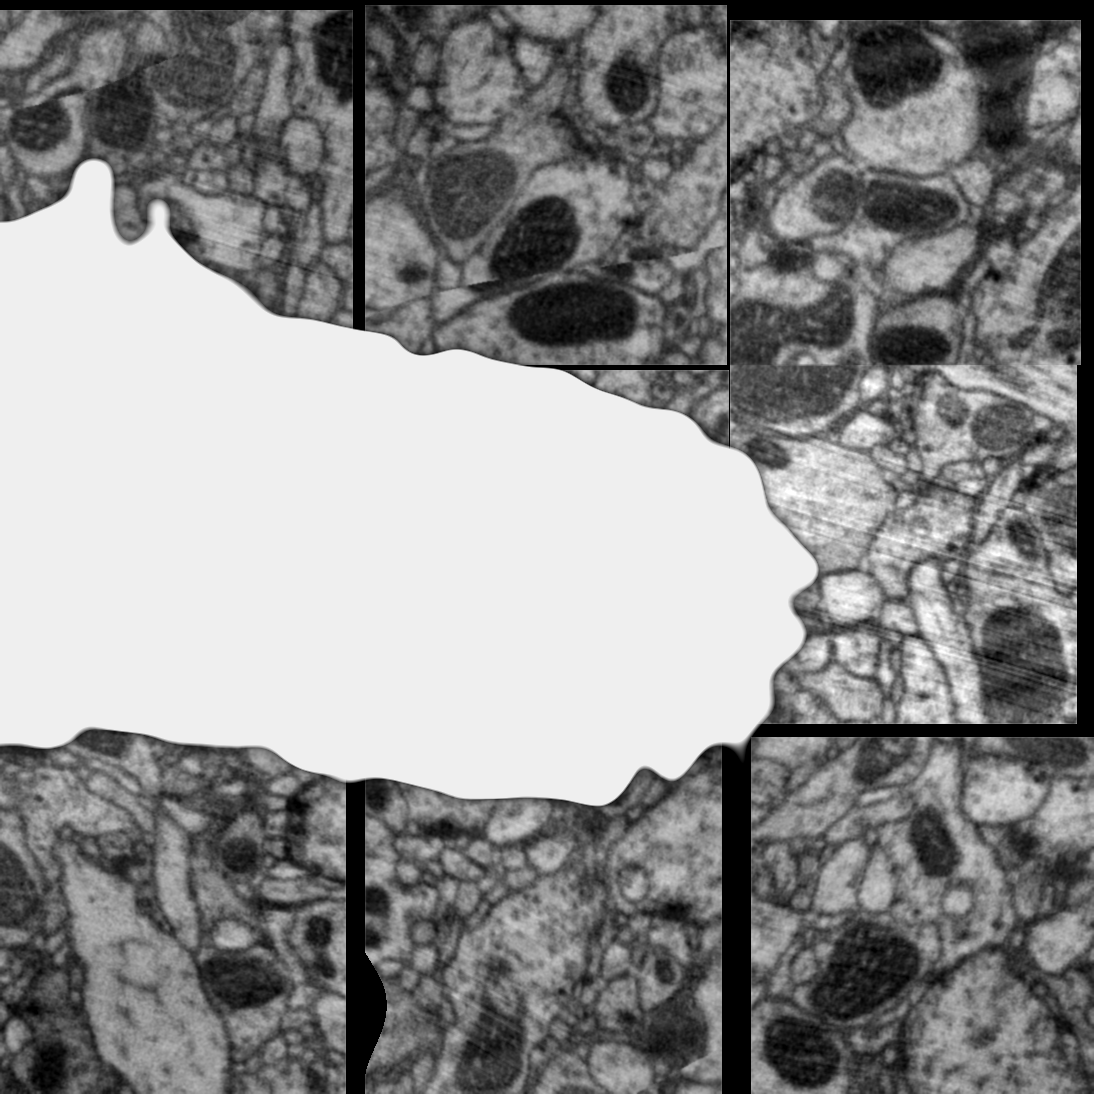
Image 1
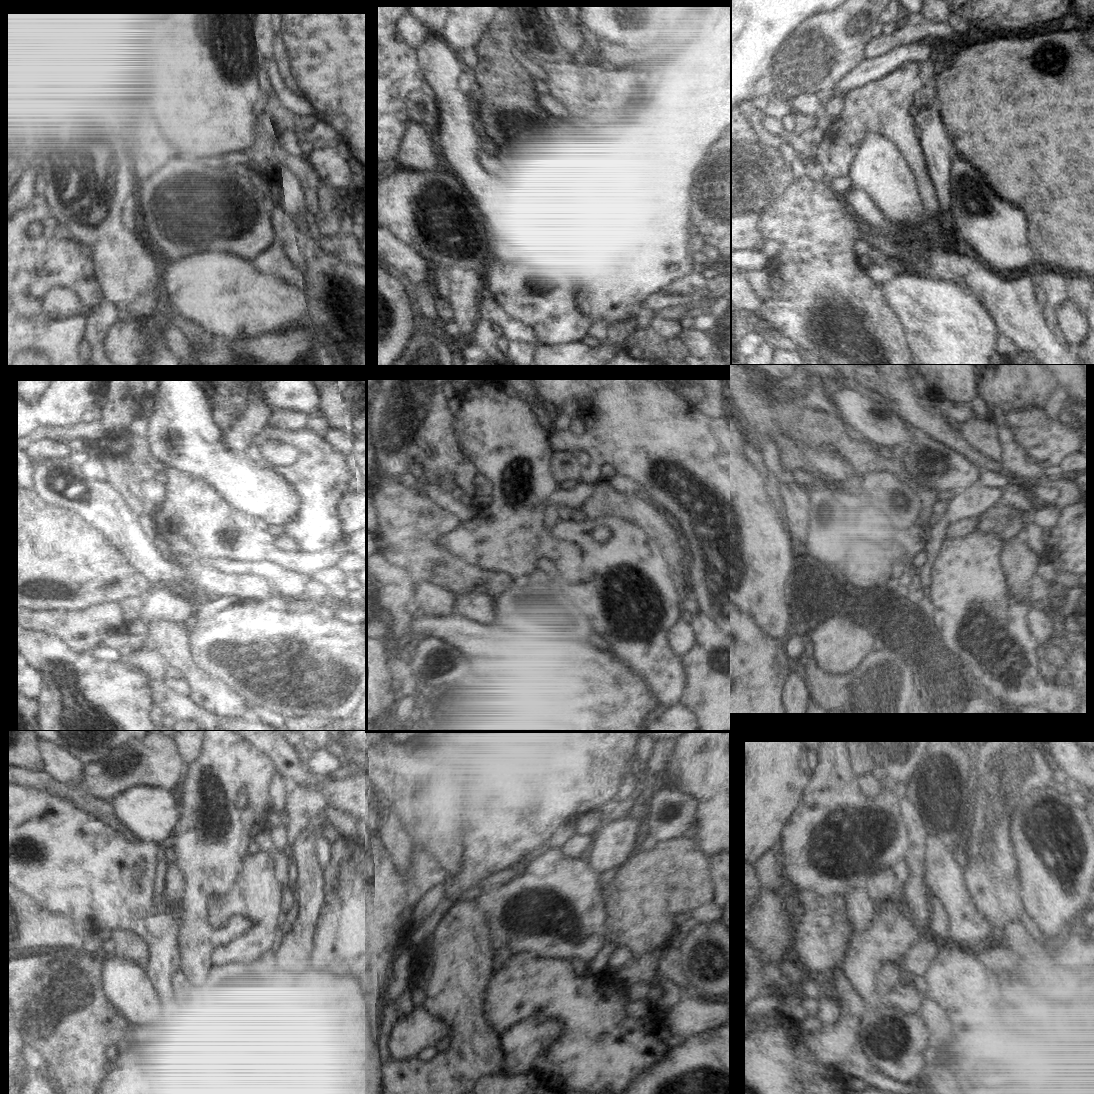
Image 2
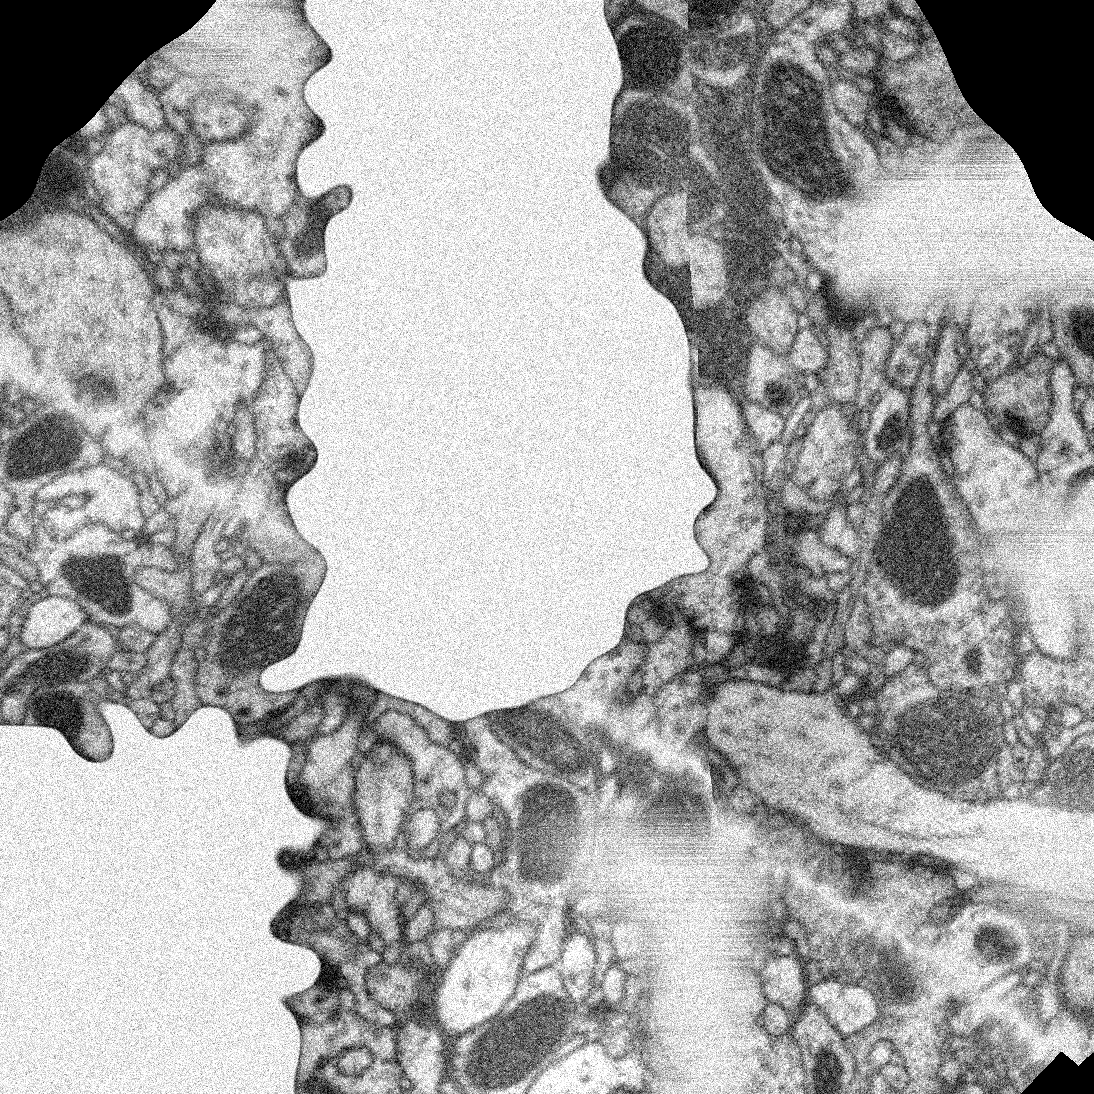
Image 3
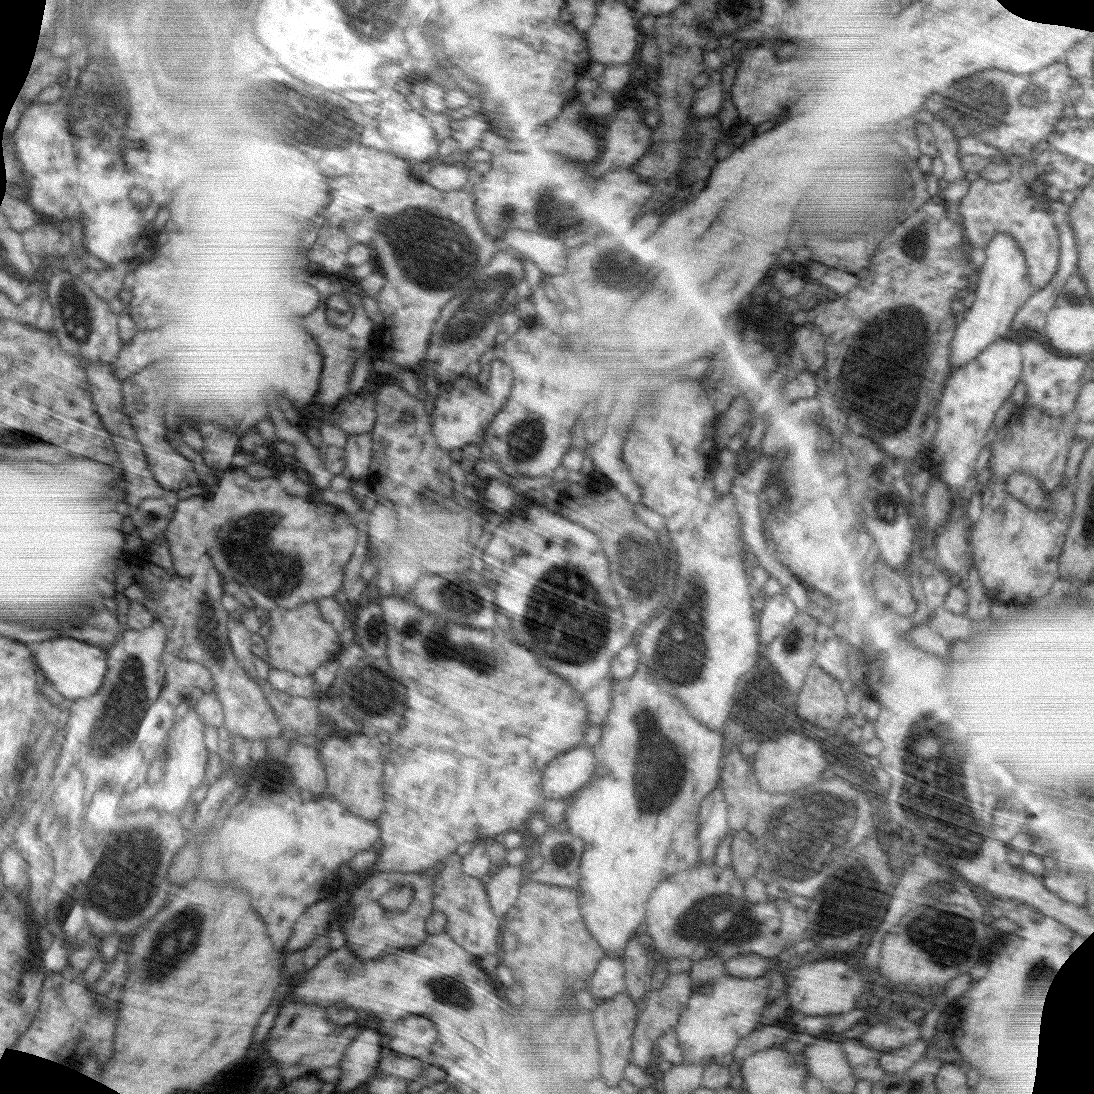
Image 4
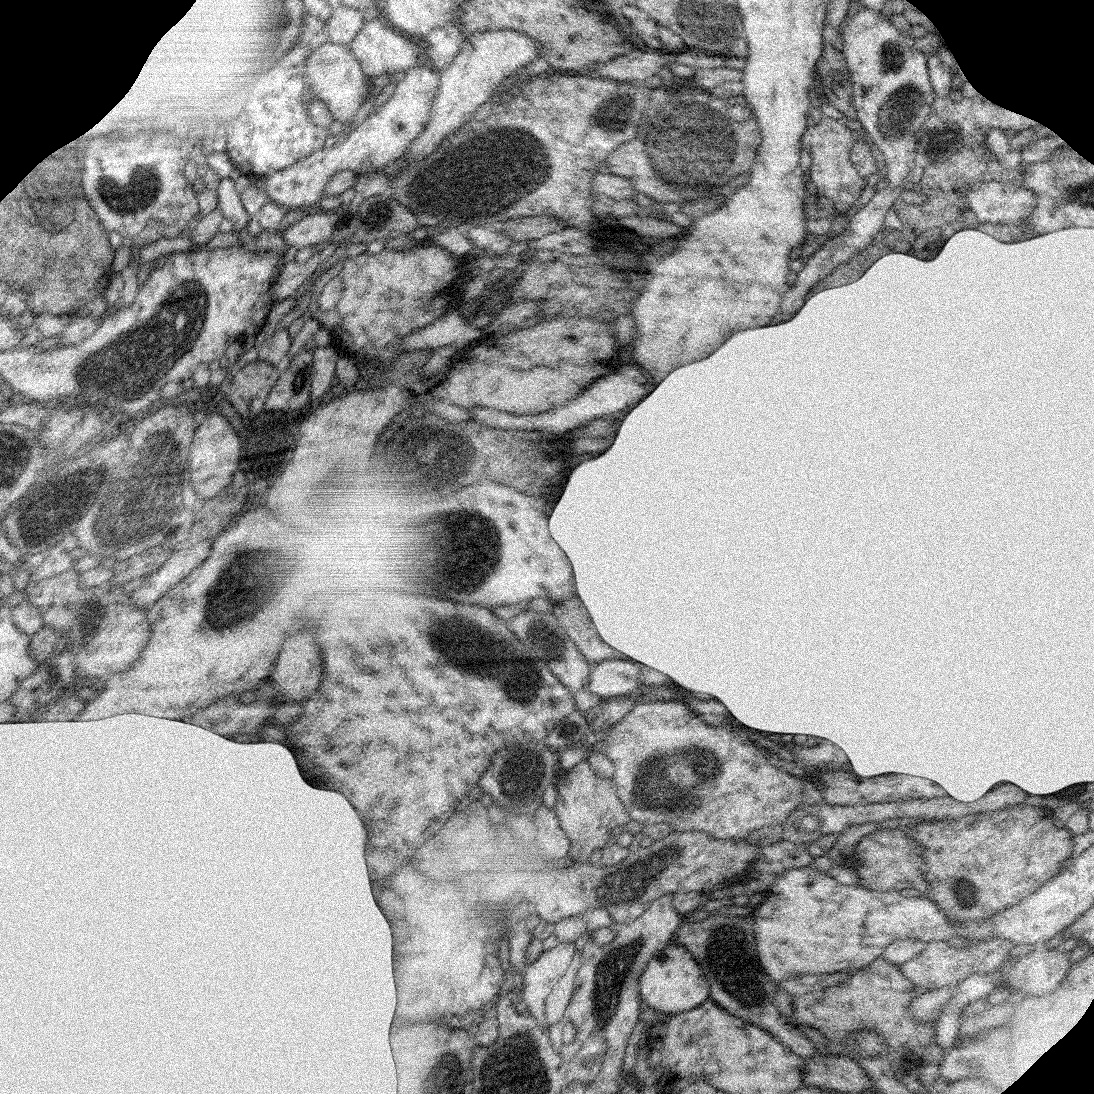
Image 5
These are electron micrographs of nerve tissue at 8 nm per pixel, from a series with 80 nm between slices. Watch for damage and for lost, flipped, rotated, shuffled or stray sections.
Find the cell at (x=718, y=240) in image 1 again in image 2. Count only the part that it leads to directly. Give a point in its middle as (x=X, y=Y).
(x=477, y=606)

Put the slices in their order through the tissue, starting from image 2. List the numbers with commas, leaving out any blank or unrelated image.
2, 3, 4, 5, 1

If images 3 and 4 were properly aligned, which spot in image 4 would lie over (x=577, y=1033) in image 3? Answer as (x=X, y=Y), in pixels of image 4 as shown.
(x=356, y=103)

